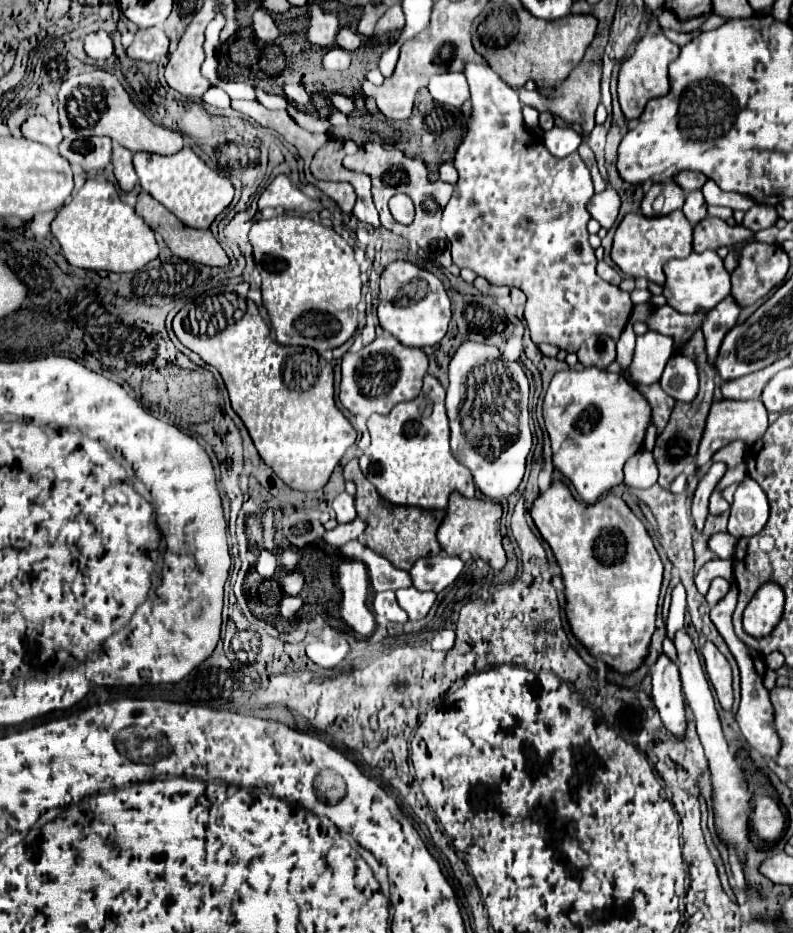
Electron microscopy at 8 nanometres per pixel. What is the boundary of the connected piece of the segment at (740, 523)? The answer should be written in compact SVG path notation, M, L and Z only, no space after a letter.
M747 476L735 492L735 502L730 507L727 530L735 538L753 536L765 526L767 518L769 518L767 496L761 490L761 486Z

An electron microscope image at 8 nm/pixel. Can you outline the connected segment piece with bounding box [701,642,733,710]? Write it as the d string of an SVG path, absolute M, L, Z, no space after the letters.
M705 642L701 650L705 658L705 670L713 684L713 690L717 694L717 700L725 710L731 710L733 704L733 690L731 690L731 666L725 660L725 656L717 650L713 642Z

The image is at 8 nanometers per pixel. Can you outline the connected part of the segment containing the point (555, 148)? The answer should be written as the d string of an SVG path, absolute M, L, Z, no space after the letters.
M553 128L543 134L543 144L553 152L553 156L565 158L579 148L581 136L573 128Z

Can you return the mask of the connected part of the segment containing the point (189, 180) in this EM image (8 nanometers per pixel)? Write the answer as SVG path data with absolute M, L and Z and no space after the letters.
M185 146L181 152L173 156L137 152L133 156L133 164L141 188L191 228L209 228L213 220L233 200L233 184L229 182L229 178L209 168L189 146Z

